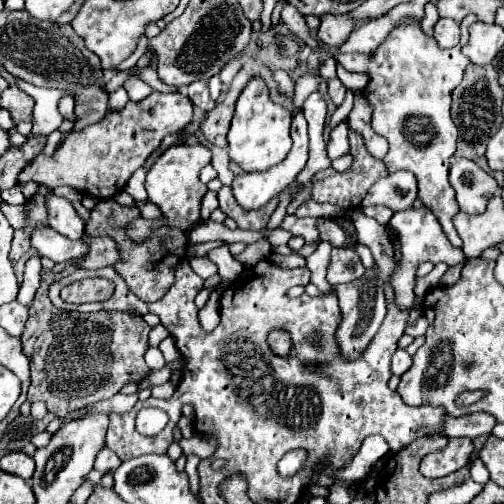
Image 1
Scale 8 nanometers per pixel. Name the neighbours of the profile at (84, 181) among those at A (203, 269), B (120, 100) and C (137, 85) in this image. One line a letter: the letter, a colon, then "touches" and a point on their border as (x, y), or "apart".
A: apart
B: touches (120, 108)
C: touches (140, 99)

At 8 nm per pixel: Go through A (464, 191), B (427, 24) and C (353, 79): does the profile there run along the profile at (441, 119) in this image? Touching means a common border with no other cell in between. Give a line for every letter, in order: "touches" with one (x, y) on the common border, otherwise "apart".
A: touches (451, 185)
B: touches (423, 31)
C: touches (355, 72)

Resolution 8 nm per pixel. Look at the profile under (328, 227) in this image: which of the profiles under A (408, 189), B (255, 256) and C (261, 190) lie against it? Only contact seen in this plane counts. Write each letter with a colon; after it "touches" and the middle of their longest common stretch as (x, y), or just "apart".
A: apart
B: apart
C: apart

